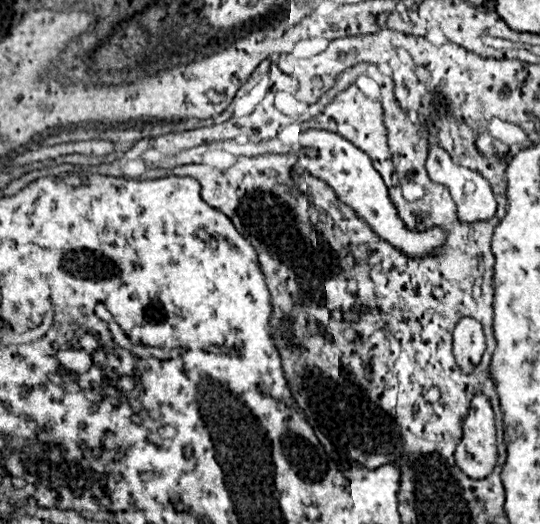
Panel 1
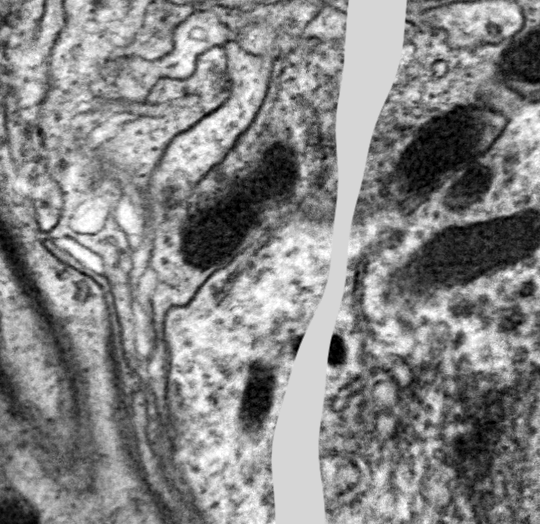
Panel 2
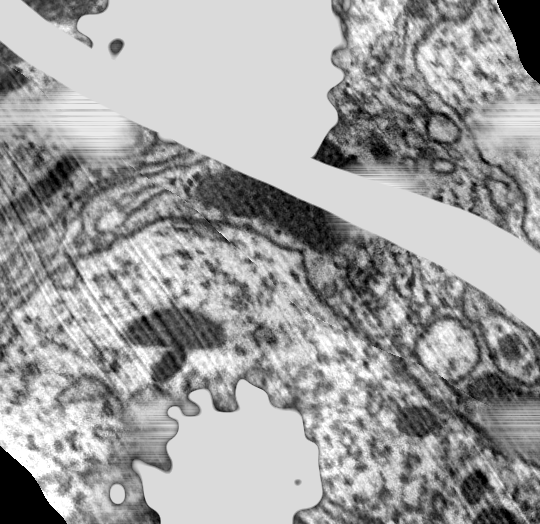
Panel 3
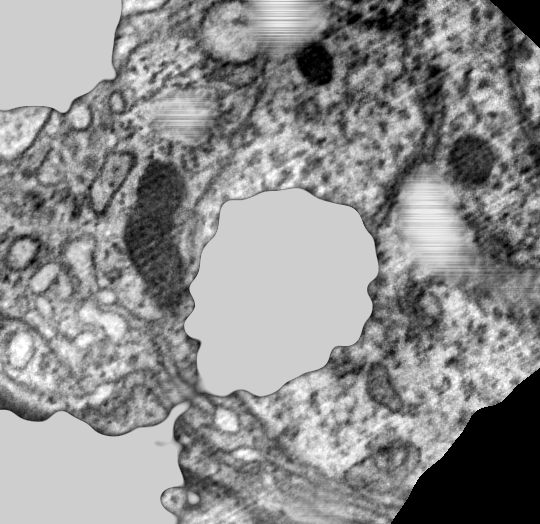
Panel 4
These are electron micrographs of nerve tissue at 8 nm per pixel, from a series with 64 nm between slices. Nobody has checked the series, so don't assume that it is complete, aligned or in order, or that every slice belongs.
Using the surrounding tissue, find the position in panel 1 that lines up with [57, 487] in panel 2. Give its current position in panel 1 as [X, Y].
[22, 64]

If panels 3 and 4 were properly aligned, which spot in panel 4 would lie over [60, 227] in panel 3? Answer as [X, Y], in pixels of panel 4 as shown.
[248, 467]

